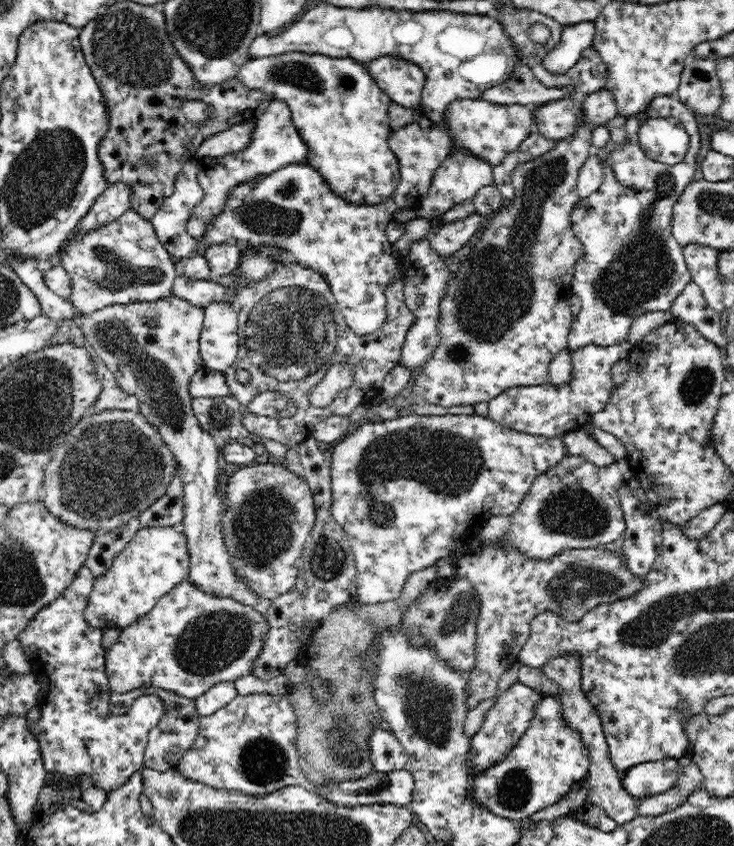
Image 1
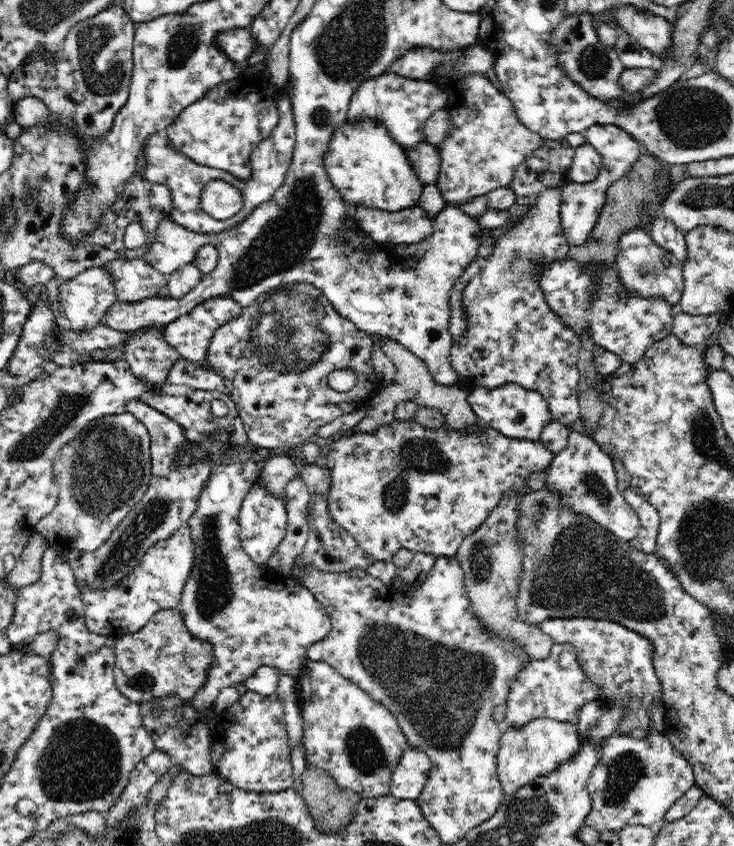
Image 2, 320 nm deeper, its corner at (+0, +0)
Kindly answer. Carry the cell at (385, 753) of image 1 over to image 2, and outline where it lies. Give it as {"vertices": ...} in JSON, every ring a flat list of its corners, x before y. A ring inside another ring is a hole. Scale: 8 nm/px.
{"vertices":[[307,658,296,679,297,700,303,719,302,745,305,749,306,768,318,767,327,771,339,787,358,793,362,801,390,796,394,769,399,765,400,758,411,748,396,717,386,706,376,702,354,681,336,672,327,662]]}

